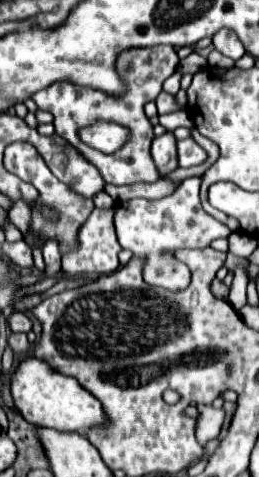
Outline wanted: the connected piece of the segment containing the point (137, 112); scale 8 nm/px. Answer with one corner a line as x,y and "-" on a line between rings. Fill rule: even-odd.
158,45
158,47
142,47
142,49
130,49
122,51
118,55
116,71
122,75
122,81
126,83
126,91
120,97
106,95
92,87
76,87
74,83
52,83
50,87
36,91
32,95
34,103
42,111
50,111
54,115
54,127
60,137
72,143
72,137
78,135
82,127
88,127
98,121
114,121
130,131
130,139
122,149
116,153
104,155
102,151
94,151
94,147
88,145
74,145
90,163
94,163
106,183
114,185
132,185
138,181
154,181
158,175
154,167
154,159
150,155
150,143
154,139
154,129
148,117
144,115
144,105
148,101
154,101
156,95
162,91
162,83
166,77
170,77
178,67
178,55
176,49
170,45

